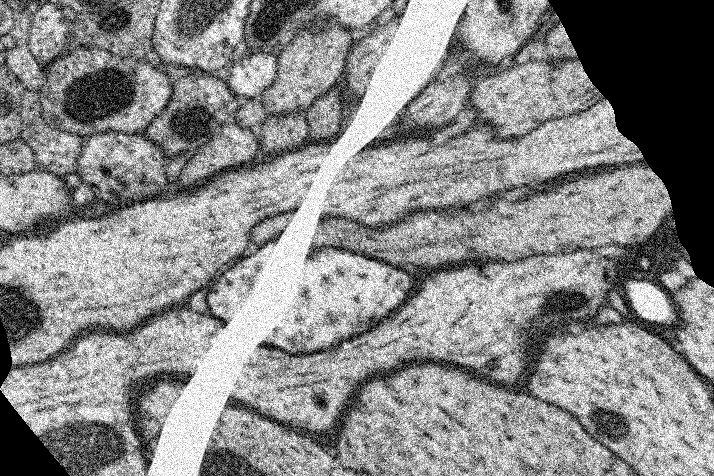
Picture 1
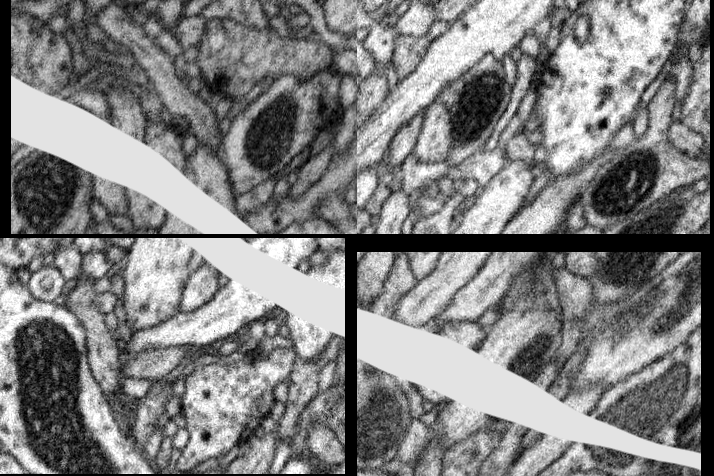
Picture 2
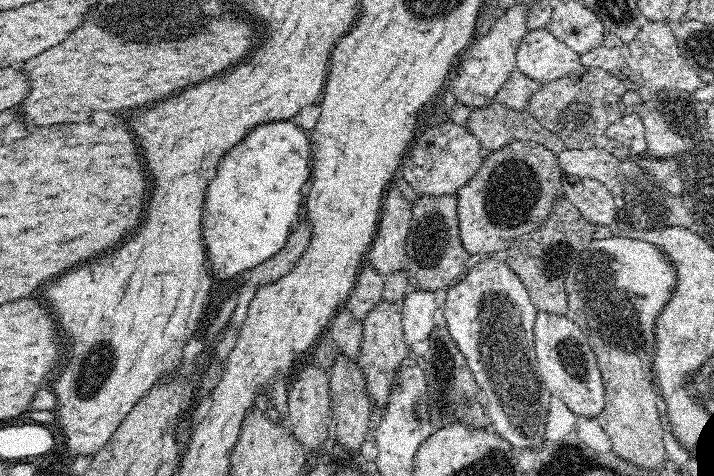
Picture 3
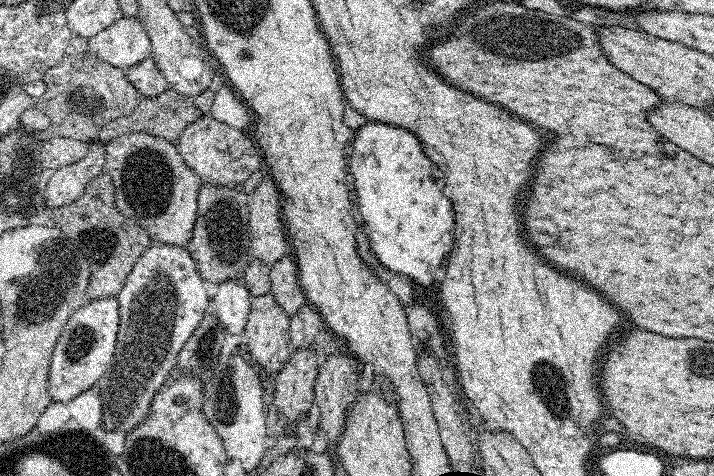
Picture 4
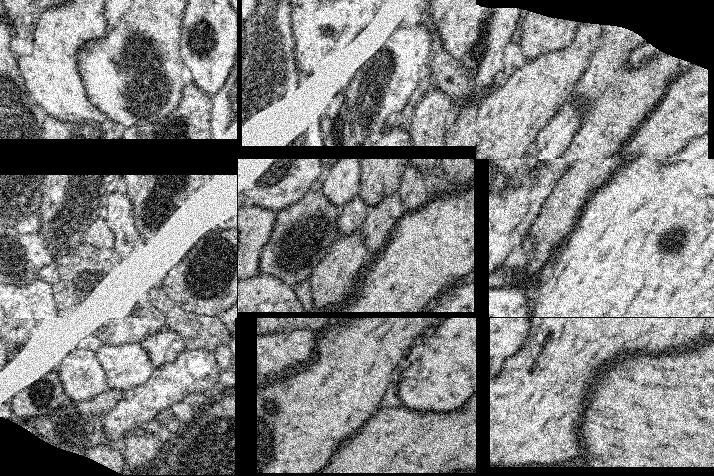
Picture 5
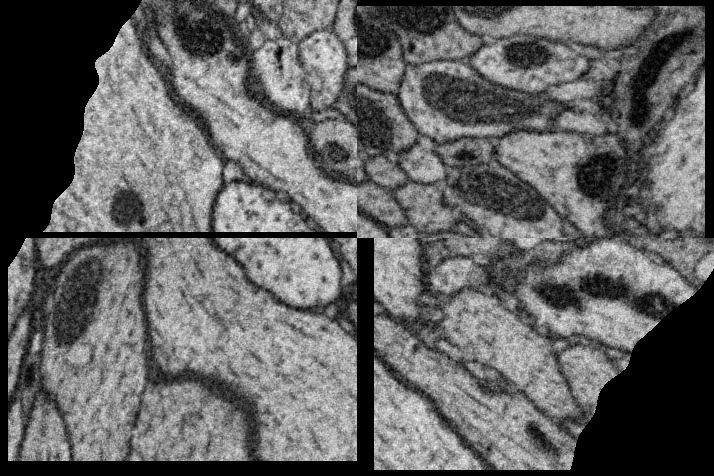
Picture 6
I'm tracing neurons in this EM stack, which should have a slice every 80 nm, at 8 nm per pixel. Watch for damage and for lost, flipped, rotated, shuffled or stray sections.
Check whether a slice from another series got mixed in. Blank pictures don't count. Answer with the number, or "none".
2

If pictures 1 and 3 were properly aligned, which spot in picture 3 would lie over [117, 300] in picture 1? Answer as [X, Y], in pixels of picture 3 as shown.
[371, 66]

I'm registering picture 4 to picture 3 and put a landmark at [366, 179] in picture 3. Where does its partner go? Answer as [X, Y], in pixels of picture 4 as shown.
[290, 183]

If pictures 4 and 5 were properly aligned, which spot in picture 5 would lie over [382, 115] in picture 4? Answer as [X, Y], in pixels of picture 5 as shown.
[413, 408]

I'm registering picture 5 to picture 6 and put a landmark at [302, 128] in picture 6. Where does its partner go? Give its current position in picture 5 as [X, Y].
[341, 336]

